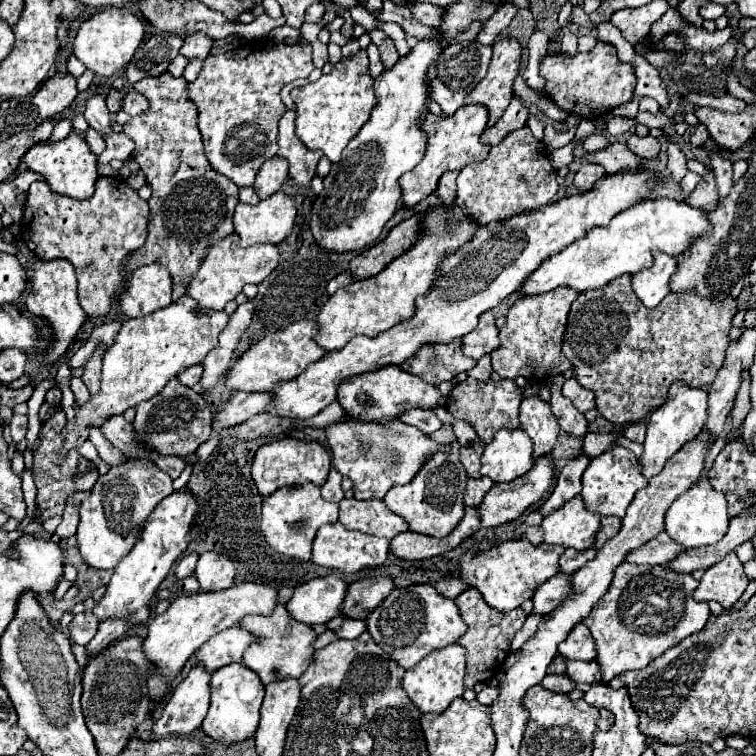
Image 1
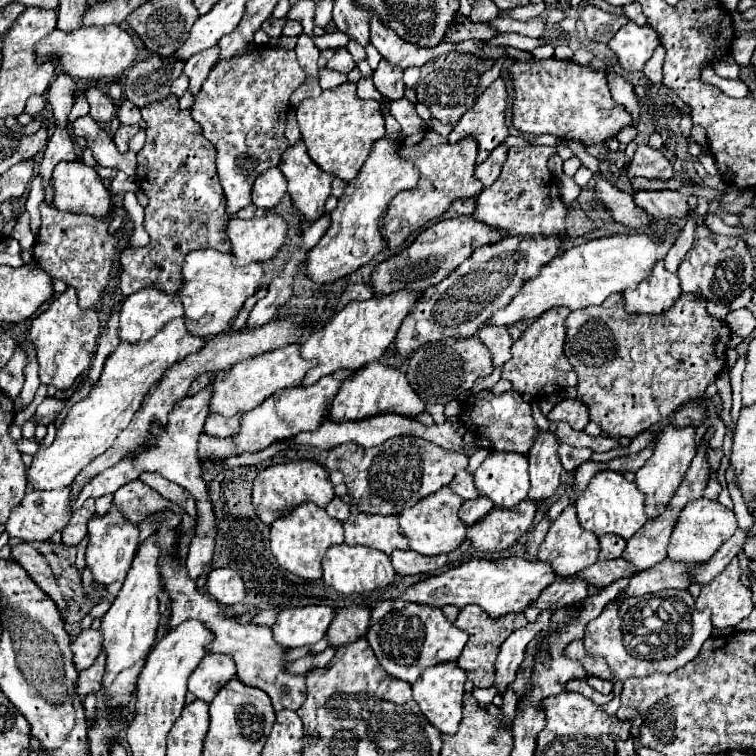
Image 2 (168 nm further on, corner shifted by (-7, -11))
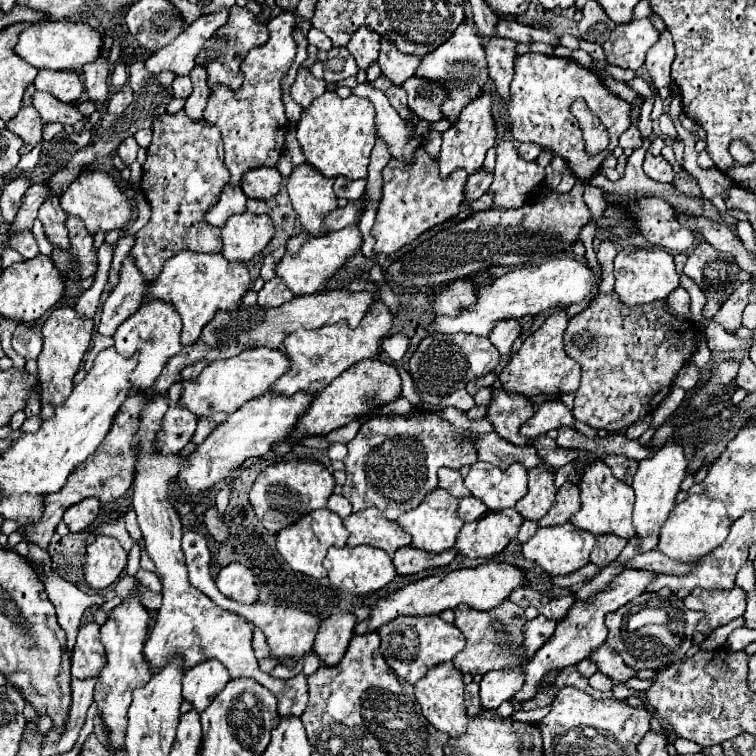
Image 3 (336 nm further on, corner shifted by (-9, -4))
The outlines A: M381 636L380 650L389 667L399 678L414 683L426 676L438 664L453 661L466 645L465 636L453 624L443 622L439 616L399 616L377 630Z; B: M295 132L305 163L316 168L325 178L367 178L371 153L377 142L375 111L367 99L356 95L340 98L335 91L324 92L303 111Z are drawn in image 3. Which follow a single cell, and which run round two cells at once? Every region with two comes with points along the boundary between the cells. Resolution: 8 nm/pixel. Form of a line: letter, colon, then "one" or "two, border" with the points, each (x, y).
A: one
B: one

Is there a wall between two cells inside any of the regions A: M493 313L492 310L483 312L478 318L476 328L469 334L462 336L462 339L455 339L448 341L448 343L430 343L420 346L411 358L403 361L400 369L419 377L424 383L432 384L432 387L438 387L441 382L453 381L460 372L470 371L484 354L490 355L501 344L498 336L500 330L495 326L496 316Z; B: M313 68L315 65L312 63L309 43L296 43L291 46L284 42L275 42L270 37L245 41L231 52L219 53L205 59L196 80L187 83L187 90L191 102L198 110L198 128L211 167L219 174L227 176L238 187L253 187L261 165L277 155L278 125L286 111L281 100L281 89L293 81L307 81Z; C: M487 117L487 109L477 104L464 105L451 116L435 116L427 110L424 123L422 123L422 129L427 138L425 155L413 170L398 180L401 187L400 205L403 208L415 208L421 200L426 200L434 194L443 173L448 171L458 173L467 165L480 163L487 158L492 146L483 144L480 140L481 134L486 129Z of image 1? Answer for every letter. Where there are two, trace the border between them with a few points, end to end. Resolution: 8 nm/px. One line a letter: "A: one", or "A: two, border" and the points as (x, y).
A: two, border (462, 339), (462, 351), (476, 361)
B: one
C: one

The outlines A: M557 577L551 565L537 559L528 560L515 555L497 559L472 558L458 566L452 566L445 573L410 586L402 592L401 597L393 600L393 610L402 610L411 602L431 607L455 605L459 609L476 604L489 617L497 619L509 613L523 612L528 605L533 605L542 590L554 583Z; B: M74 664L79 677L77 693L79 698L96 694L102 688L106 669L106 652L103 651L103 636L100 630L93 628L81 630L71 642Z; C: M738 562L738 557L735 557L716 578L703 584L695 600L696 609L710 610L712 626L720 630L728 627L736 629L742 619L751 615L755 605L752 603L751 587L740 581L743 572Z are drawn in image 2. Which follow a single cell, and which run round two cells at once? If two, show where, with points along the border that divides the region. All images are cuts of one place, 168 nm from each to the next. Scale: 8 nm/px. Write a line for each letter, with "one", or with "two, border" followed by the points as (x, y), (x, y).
A: one
B: two, border (102, 649), (93, 663), (79, 672)
C: one

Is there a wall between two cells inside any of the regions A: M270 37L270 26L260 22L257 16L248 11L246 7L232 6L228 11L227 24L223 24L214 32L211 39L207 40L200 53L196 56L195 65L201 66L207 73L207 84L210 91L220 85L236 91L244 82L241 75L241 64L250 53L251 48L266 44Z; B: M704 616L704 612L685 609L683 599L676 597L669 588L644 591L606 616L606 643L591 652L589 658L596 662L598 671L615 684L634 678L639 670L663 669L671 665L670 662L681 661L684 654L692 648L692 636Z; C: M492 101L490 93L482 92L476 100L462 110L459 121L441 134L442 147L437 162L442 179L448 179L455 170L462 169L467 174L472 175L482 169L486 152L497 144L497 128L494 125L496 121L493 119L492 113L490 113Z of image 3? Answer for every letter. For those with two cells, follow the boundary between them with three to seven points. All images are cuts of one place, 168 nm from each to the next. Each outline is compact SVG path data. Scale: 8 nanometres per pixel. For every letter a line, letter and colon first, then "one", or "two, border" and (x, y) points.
A: one
B: two, border (604, 643), (610, 646), (635, 671)
C: one

